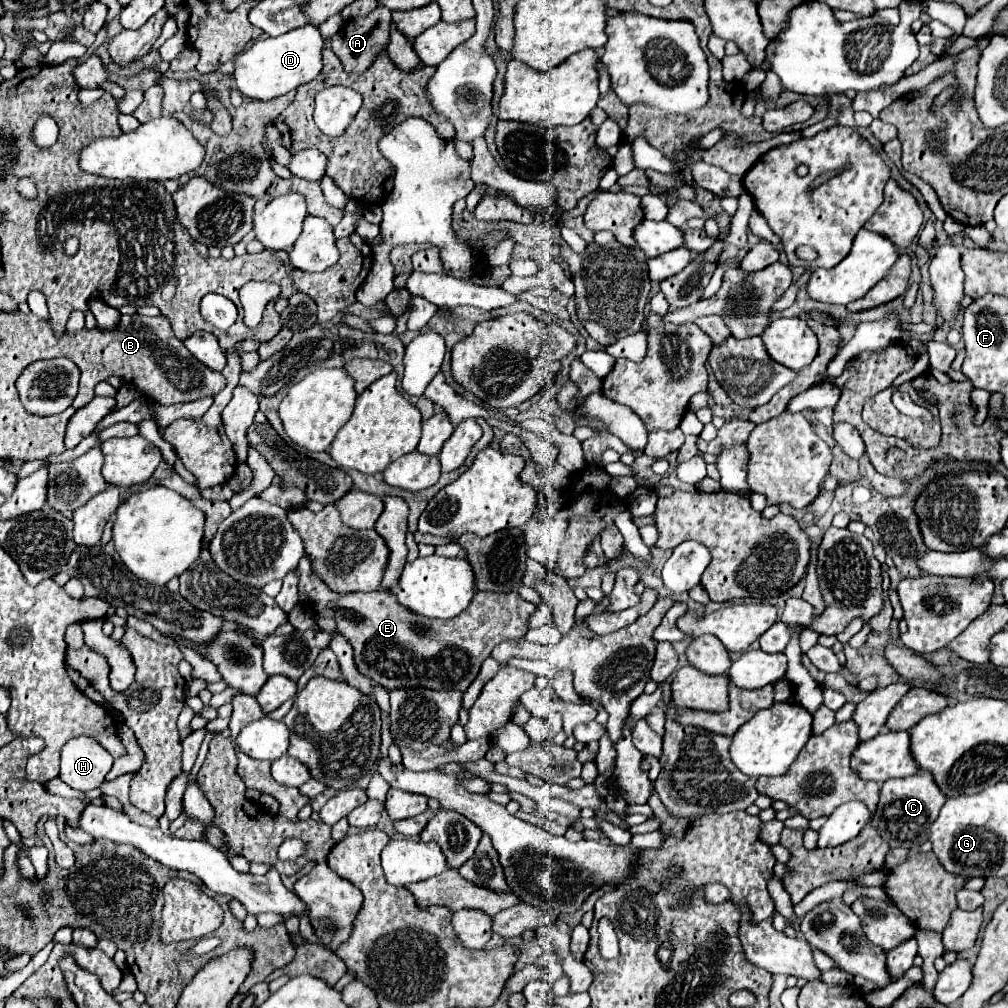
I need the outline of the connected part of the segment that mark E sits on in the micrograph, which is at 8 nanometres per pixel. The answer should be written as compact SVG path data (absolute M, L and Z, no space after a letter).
M303 558L297 566L299 572L299 598L309 602L315 612L323 616L331 616L337 622L337 630L347 636L349 644L355 652L355 666L363 676L367 676L377 686L387 688L389 692L395 688L431 688L431 690L459 690L465 692L475 676L483 660L491 654L491 650L503 640L523 638L527 632L527 620L535 612L535 604L523 600L515 590L509 594L495 592L477 592L467 606L467 612L455 616L455 620L427 620L425 616L413 614L403 608L393 592L375 590L371 594L335 594L331 592L311 570L309 558Z

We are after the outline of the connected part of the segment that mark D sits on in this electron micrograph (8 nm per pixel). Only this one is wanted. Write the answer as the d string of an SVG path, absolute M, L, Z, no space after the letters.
M311 24L295 28L291 32L285 32L277 38L263 36L259 38L251 48L247 48L243 54L235 58L235 84L237 90L251 100L273 100L277 96L283 96L291 90L297 90L299 86L311 82L323 68L321 62L321 50L325 42L319 34L319 30Z

